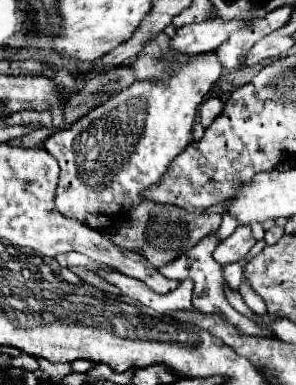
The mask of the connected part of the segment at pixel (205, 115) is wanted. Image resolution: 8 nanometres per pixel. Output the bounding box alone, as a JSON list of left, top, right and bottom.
[199,96,223,128]

